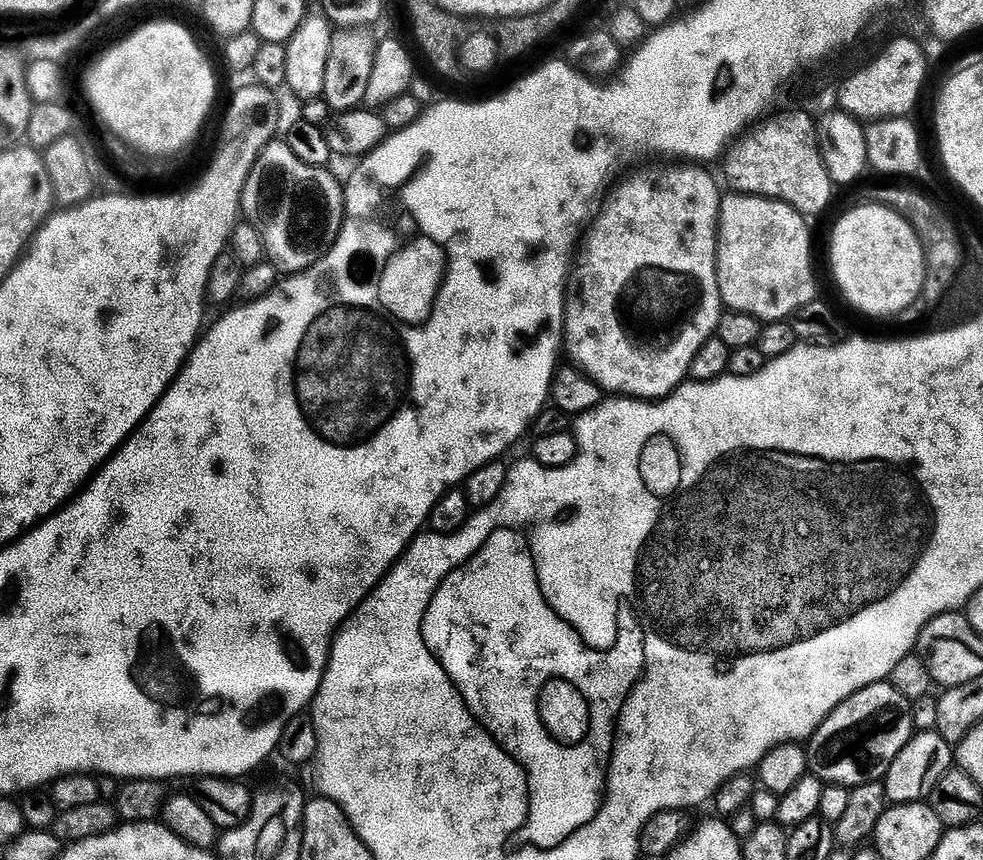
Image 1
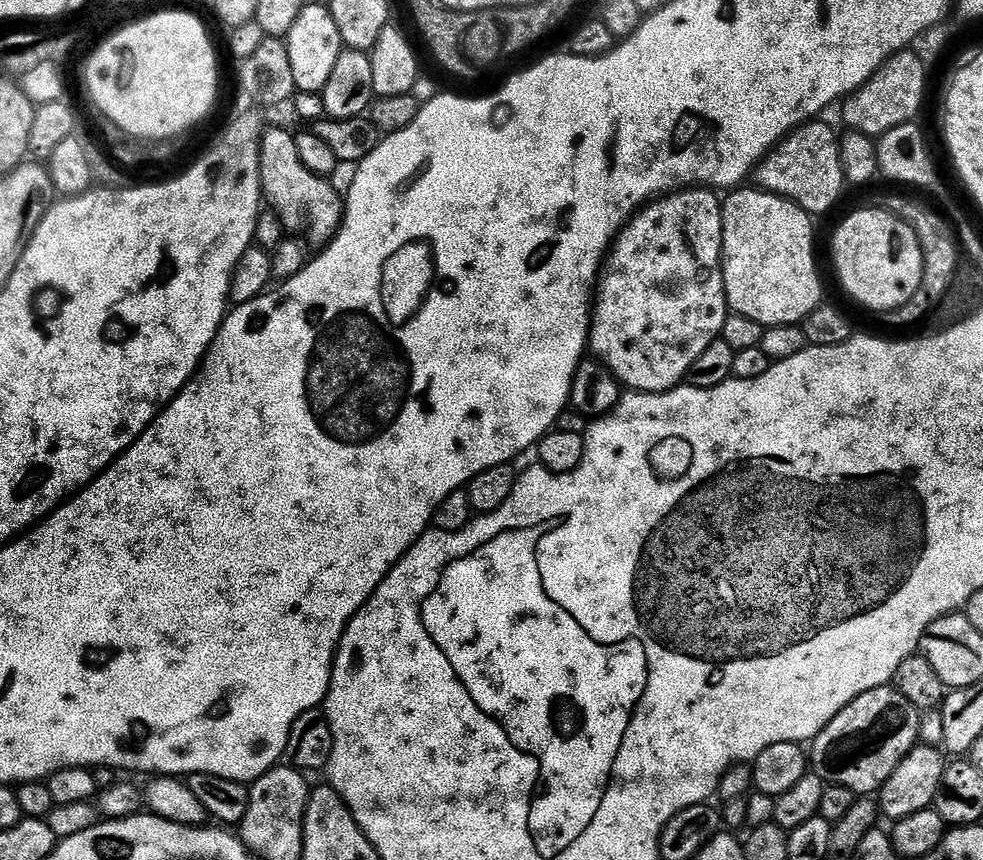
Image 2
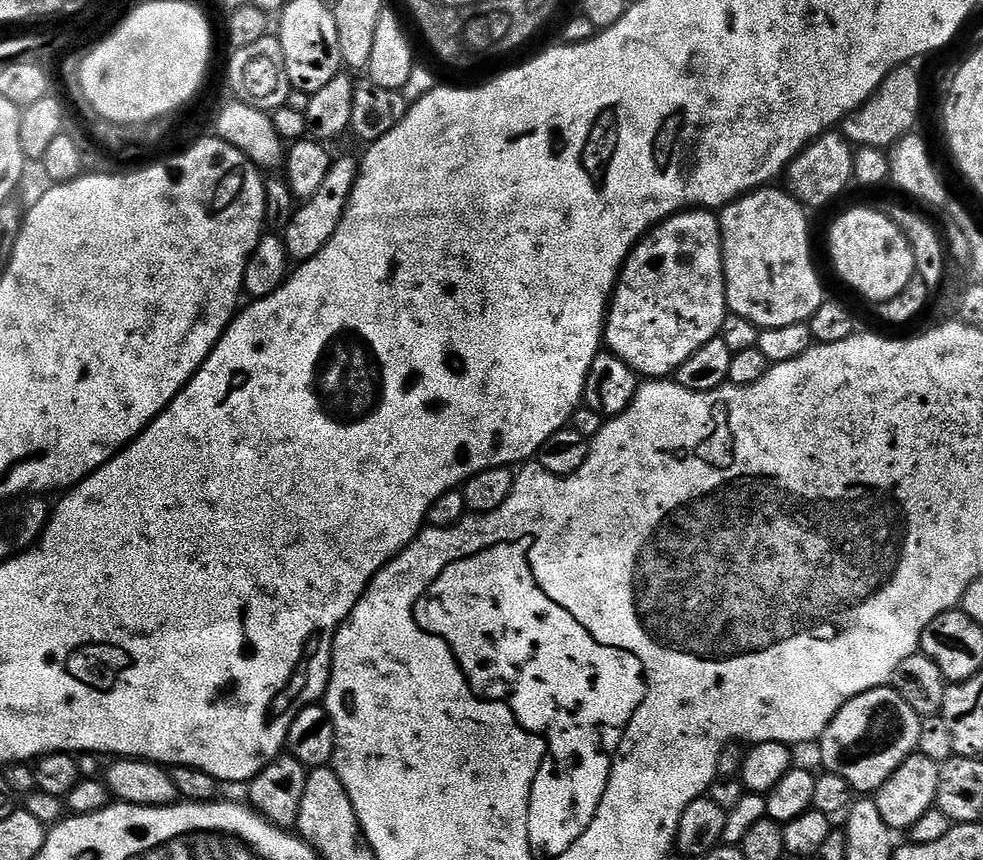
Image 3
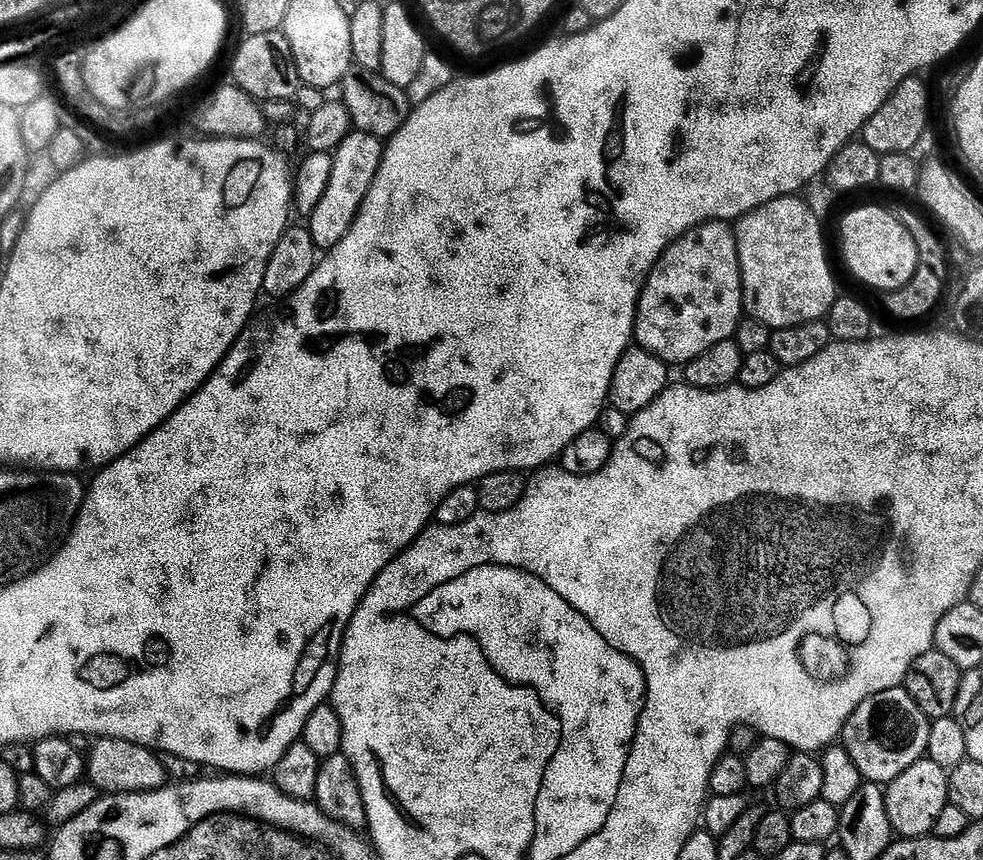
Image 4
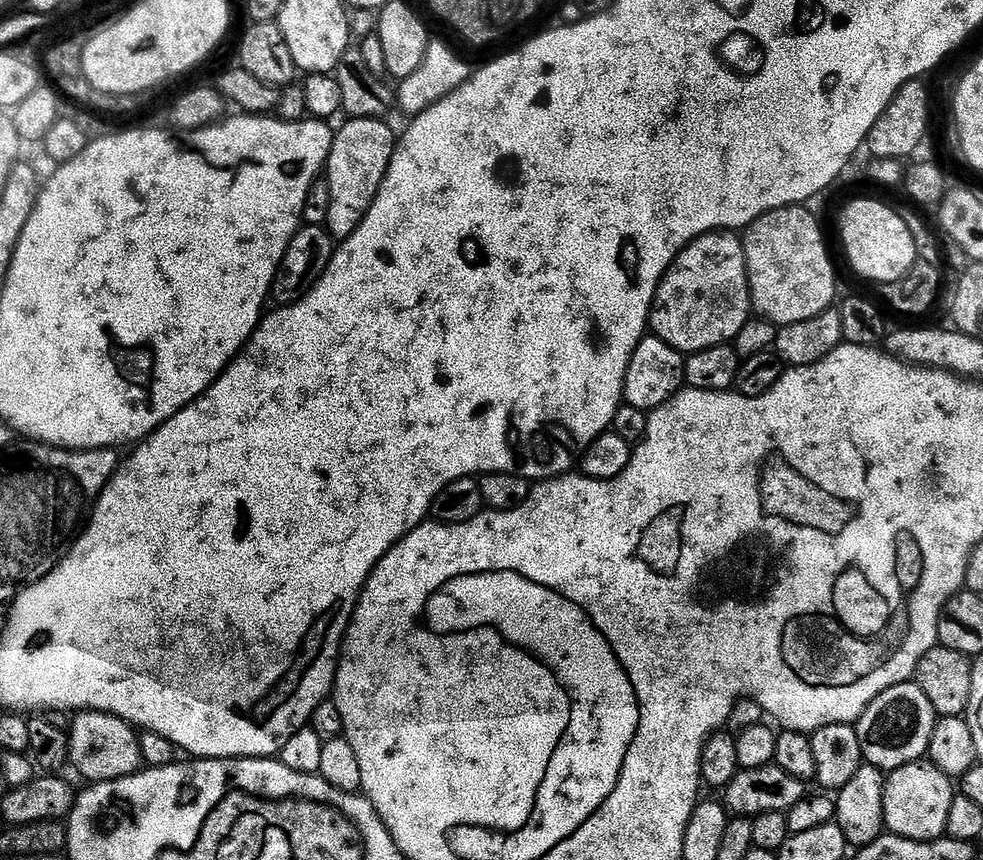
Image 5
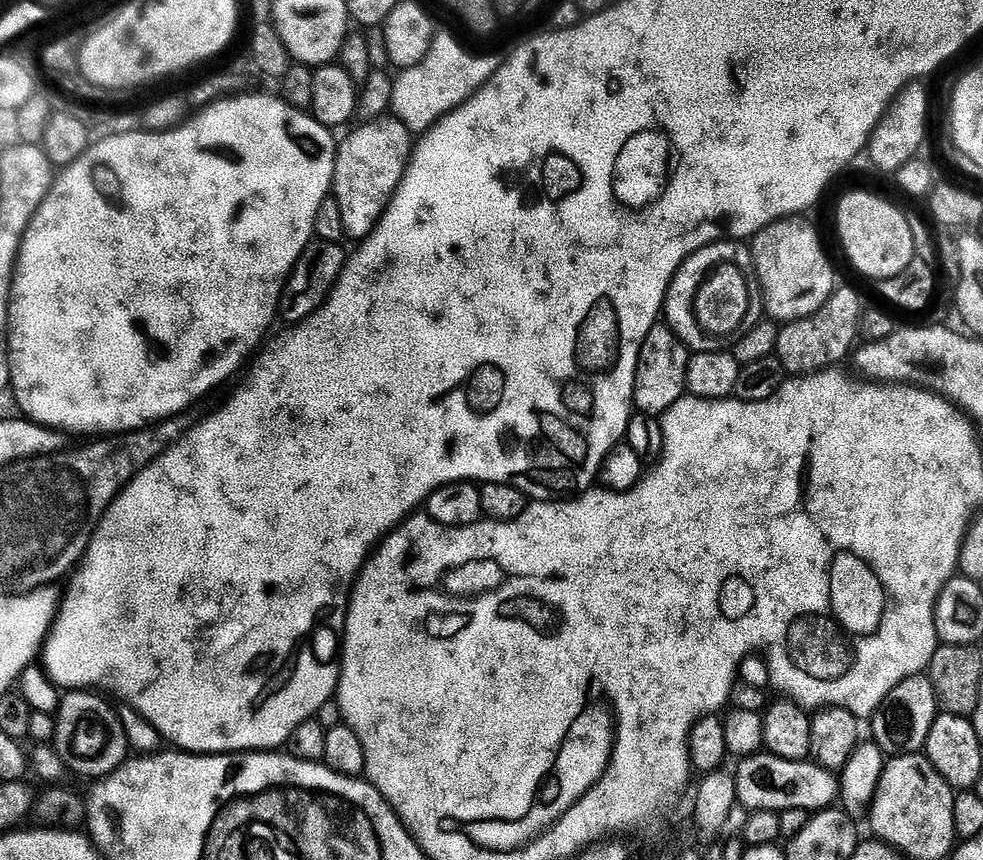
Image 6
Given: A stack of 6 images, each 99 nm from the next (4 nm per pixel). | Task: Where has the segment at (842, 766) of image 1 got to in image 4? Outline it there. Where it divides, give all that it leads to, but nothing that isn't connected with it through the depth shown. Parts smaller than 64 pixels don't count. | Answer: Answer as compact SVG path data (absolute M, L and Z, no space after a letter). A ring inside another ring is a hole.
M903 686L882 690L866 698L848 715L842 747L867 783L887 786L927 753L929 723L928 717Z

